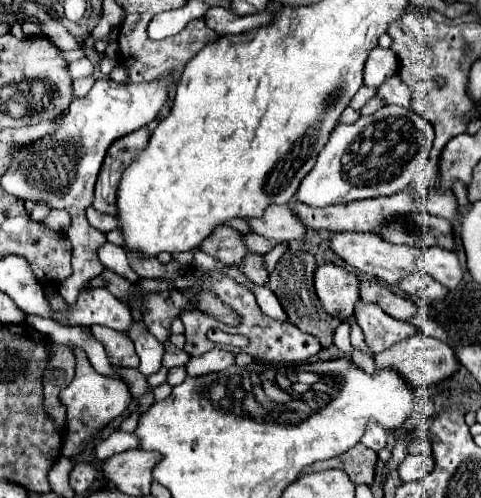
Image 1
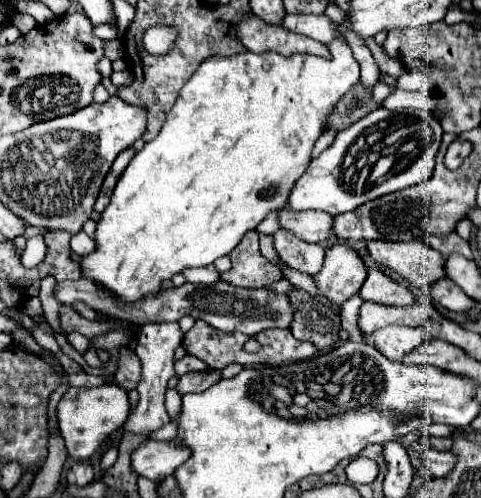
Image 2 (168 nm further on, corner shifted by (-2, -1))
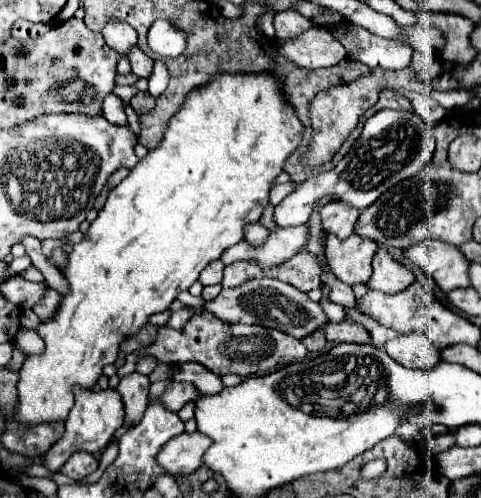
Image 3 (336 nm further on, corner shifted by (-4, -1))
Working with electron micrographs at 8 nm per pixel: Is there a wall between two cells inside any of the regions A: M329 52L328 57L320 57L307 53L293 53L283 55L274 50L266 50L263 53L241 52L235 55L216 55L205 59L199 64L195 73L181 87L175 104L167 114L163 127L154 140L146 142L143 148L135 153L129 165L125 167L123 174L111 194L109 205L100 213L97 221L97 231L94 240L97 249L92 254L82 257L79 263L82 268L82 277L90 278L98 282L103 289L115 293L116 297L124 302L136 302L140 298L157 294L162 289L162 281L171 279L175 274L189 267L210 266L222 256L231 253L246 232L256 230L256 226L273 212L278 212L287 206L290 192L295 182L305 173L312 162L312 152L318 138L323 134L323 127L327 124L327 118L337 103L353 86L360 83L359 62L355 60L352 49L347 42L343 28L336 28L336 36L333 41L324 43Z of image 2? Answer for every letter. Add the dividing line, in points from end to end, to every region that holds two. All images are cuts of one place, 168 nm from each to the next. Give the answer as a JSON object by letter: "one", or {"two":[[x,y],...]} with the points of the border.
{"A":"one"}

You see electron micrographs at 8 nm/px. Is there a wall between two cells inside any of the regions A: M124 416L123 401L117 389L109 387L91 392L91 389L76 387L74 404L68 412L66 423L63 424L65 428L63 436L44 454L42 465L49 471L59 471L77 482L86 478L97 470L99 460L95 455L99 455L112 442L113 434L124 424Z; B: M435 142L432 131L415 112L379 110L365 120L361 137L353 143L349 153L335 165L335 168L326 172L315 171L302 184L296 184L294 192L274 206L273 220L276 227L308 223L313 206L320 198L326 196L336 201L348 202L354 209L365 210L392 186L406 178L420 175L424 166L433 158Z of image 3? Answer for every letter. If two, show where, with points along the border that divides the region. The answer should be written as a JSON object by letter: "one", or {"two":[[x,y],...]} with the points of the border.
{"A":{"two":[[94,455],[88,451],[74,452],[60,466],[59,470]]},"B":"one"}

